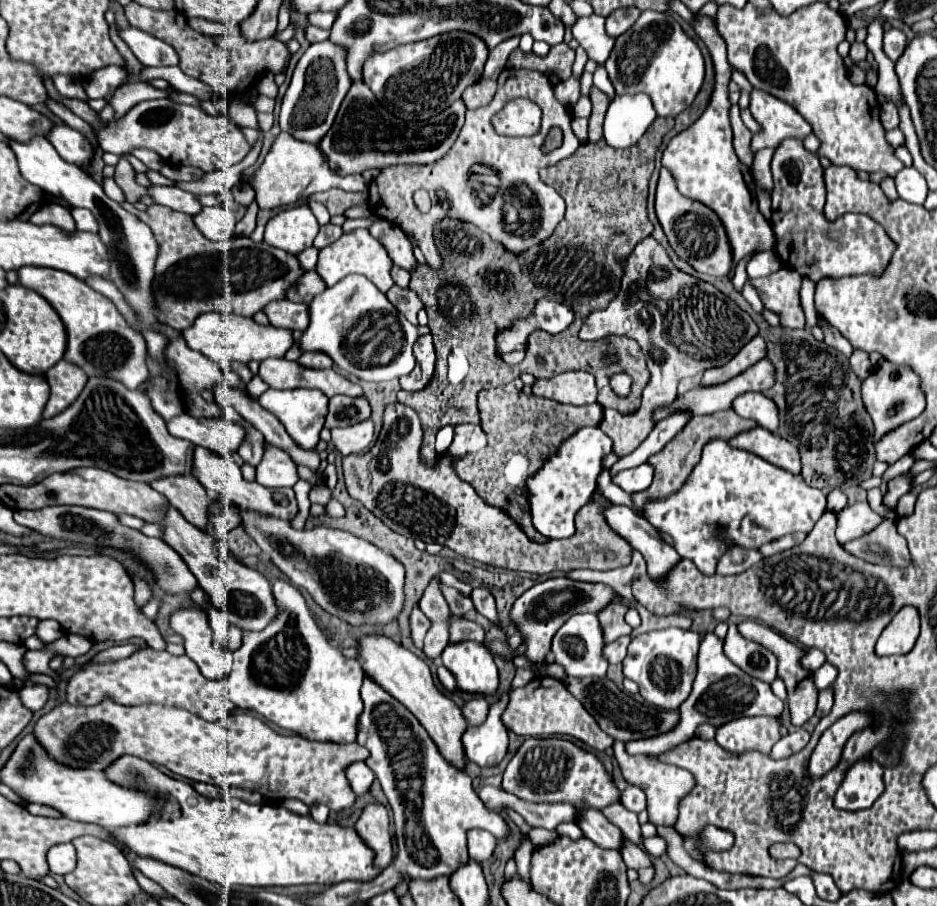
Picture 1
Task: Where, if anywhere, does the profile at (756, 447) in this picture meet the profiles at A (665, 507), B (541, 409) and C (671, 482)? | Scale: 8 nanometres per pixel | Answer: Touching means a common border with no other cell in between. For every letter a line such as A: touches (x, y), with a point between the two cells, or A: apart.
A: touches (761, 458)
B: apart
C: touches (742, 432)

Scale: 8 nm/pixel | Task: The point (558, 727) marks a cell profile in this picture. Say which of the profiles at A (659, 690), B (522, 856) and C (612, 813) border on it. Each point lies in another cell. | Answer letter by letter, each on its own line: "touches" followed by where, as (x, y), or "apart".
A: apart
B: apart
C: apart

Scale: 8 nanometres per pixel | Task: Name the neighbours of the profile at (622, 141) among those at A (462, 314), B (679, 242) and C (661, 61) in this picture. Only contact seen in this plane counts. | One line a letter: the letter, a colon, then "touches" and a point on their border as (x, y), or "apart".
A: touches (634, 142)
B: apart
C: touches (645, 94)

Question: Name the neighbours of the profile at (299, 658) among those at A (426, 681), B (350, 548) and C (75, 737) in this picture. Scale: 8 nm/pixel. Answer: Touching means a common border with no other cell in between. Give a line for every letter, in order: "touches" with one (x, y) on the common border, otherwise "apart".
A: touches (361, 668)
B: touches (291, 583)
C: touches (315, 740)

